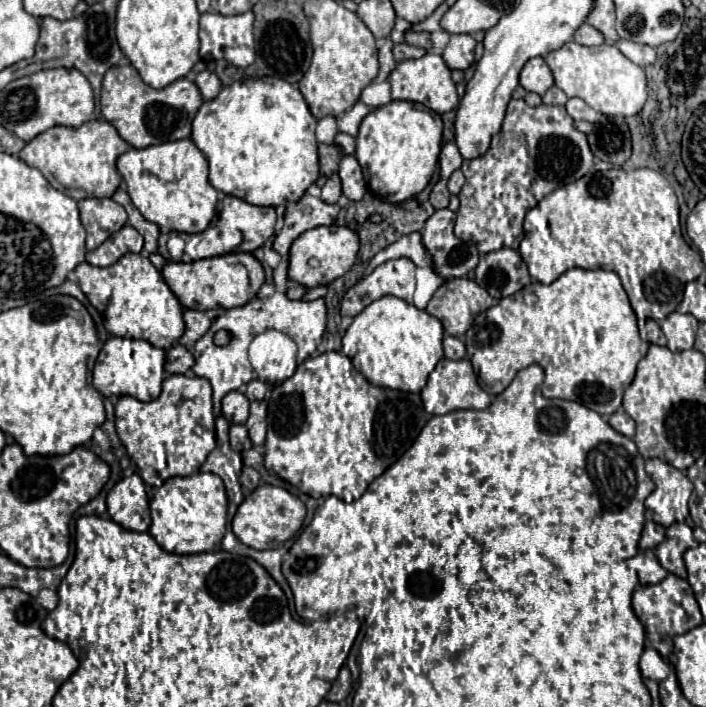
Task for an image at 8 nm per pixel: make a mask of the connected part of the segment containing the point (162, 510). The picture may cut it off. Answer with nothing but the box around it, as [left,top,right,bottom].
[150,473,226,553]

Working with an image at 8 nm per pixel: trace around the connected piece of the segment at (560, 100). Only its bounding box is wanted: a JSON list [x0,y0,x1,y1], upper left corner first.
[542,85,568,105]

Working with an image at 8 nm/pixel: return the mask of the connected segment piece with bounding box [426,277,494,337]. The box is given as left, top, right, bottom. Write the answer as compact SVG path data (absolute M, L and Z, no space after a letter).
M462 277L440 285L426 311L444 325L446 333L462 337L472 325L474 317L486 311L492 303L494 301L486 289L482 289L476 281Z

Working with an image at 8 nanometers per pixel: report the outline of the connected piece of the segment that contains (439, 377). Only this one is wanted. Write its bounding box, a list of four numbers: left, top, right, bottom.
[422,359,490,415]

